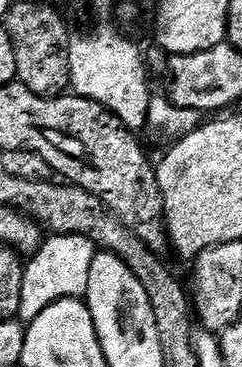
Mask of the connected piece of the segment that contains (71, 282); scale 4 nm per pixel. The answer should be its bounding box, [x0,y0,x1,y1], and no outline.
[18,234,97,320]

